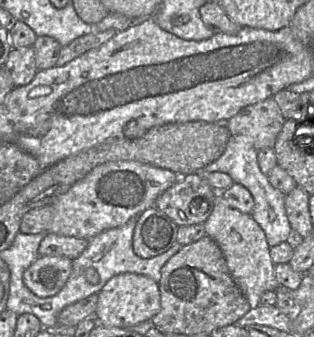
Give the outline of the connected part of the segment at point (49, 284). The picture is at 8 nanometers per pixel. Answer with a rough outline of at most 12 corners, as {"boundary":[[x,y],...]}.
{"boundary":[[39,256],[24,272],[36,296],[56,295],[73,260]]}

